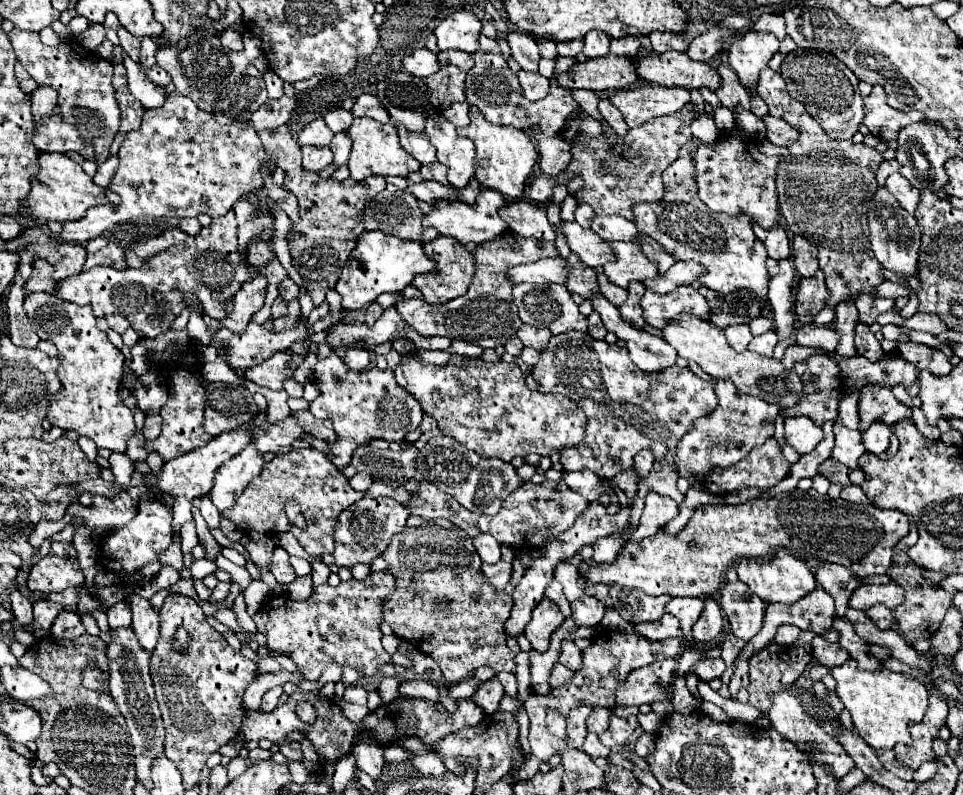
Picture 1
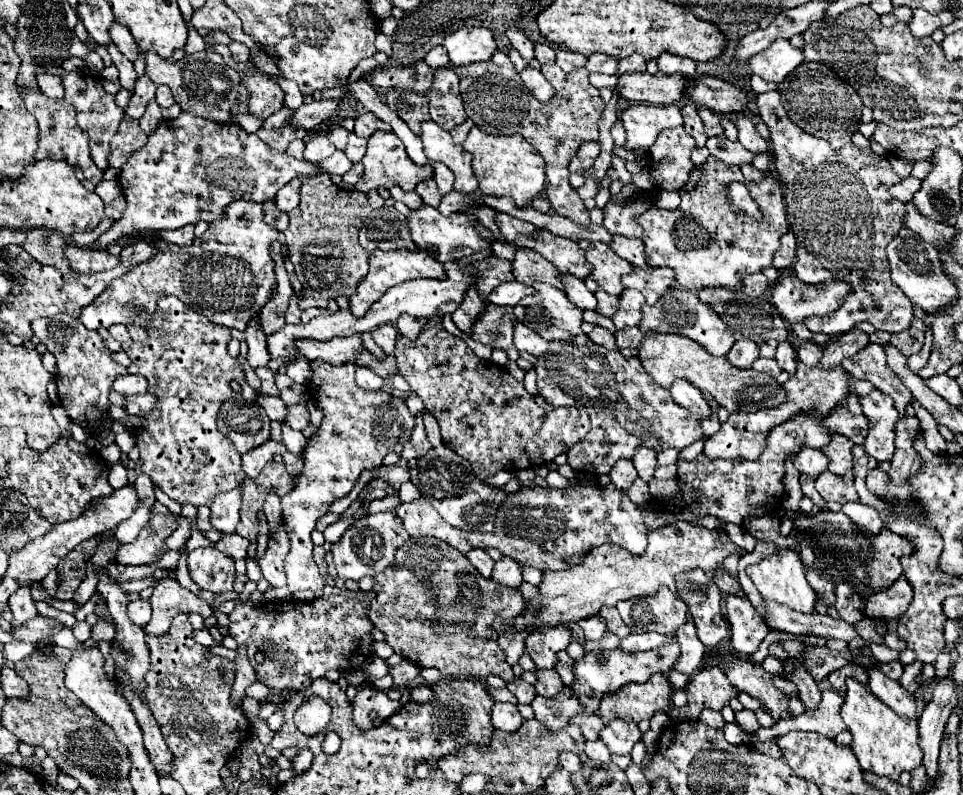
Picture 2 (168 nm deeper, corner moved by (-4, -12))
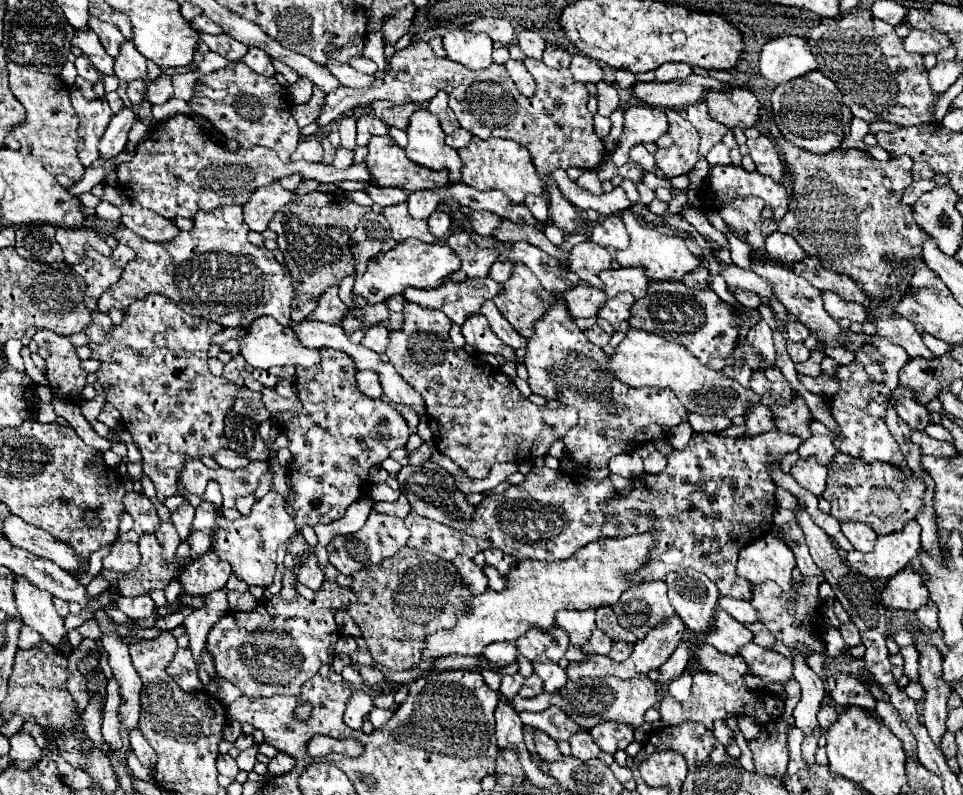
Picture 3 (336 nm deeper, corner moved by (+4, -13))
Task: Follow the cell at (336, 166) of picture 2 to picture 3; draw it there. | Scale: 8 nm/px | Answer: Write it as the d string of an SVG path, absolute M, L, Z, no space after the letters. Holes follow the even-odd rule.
M338 147L332 165L334 165L336 169L348 169L352 163L354 163L354 151L344 149L344 147Z

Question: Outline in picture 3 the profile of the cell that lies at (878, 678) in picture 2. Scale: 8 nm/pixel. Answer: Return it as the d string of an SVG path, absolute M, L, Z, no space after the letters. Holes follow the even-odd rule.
M878 701L876 703L876 713L880 715L880 719L884 721L884 725L902 741L904 745L904 751L906 751L906 757L916 757L916 739L914 735L908 731L908 727L904 727L904 721L900 719L898 711L890 705L890 703L884 703L884 701Z

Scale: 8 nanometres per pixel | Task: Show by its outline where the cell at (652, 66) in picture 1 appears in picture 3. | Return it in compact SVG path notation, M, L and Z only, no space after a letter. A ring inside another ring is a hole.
M734 87L728 93L708 91L706 101L708 101L708 111L712 119L722 123L728 129L732 127L748 129L748 127L754 127L760 119L762 105L754 97L754 93L748 89Z

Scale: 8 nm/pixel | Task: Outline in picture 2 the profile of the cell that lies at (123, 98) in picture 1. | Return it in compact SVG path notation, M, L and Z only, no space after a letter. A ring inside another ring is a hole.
M122 120L118 134L110 142L110 156L108 156L110 166L120 168L132 152L136 152L144 146L146 138L148 136L140 130L138 120Z

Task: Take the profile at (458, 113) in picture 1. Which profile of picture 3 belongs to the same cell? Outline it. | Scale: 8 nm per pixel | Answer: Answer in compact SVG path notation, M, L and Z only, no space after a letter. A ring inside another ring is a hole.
M462 127L456 129L454 133L446 135L446 143L448 143L450 147L454 147L454 149L462 149L462 147L466 147L466 145L470 143L470 139L472 139L472 133L466 131L466 129L462 129Z

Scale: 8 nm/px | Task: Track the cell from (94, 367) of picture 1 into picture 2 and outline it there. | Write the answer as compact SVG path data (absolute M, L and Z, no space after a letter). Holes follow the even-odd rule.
M56 314L52 318L36 318L32 320L34 336L46 346L48 352L56 356L56 384L60 404L70 416L70 420L84 430L96 428L106 416L110 408L108 394L112 390L112 382L118 376L128 374L128 368L114 362L112 352L106 348L104 340L96 330L88 330L78 318L70 314Z

